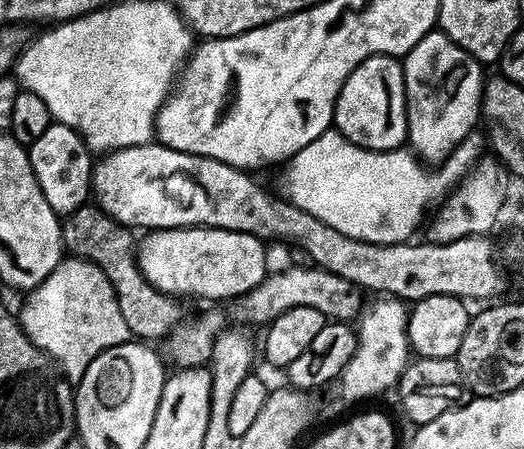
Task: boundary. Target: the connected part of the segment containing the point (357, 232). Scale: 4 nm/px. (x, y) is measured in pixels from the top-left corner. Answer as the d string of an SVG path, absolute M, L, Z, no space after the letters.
M331 130L320 134L316 142L308 142L308 146L304 146L304 150L300 150L285 165L285 195L300 210L308 210L312 218L328 222L332 230L340 230L340 234L348 234L348 238L373 244L405 244L418 227L423 227L428 216L427 208L433 209L439 205L483 156L481 142L477 138L471 138L453 148L448 159L441 164L427 166L409 147L394 148L391 152L377 152L364 146L356 146L348 142L344 134Z

